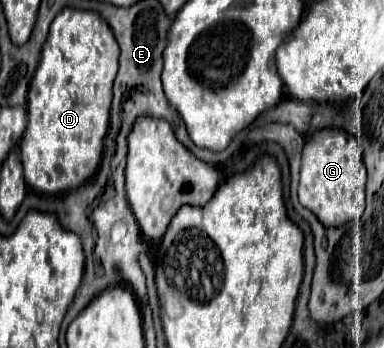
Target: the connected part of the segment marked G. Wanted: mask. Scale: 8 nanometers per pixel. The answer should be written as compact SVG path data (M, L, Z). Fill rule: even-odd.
M321 130L307 140L303 150L299 202L309 208L325 228L359 222L365 210L365 178L367 170L357 138L345 134L343 130Z

